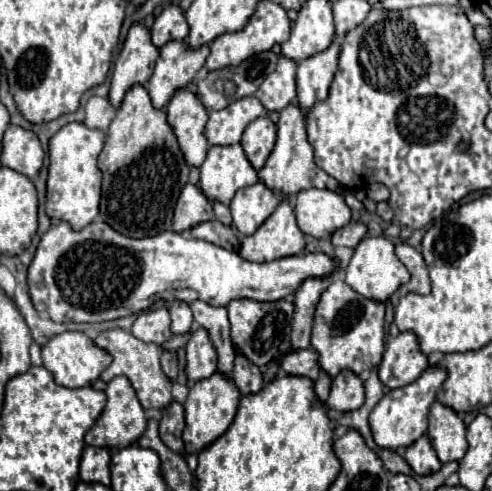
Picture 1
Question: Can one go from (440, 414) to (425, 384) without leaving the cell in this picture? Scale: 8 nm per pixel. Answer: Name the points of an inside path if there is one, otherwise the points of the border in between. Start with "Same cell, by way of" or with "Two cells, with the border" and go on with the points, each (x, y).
Two cells, with the border (427, 434), (430, 407), (437, 400)

